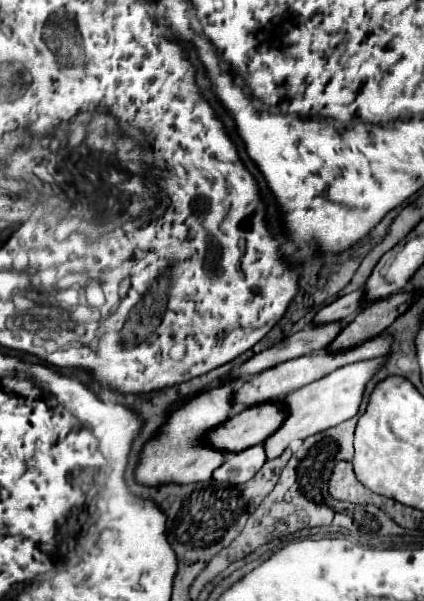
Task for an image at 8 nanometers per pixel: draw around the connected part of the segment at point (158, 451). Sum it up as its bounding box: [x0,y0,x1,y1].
[135,385,233,487]

